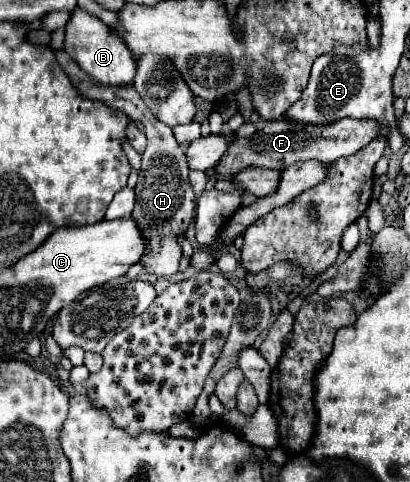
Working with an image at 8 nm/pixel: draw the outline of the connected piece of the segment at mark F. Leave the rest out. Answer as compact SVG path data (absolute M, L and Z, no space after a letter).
M277 119L267 121L261 131L257 131L253 137L237 137L229 151L223 155L223 159L215 165L215 171L221 175L235 175L245 167L265 167L265 169L277 169L283 171L293 163L299 161L319 161L319 163L333 163L339 157L351 155L363 145L367 145L371 139L377 137L377 125L381 125L375 119L339 119L333 123L317 125L317 123L297 123L289 119Z

